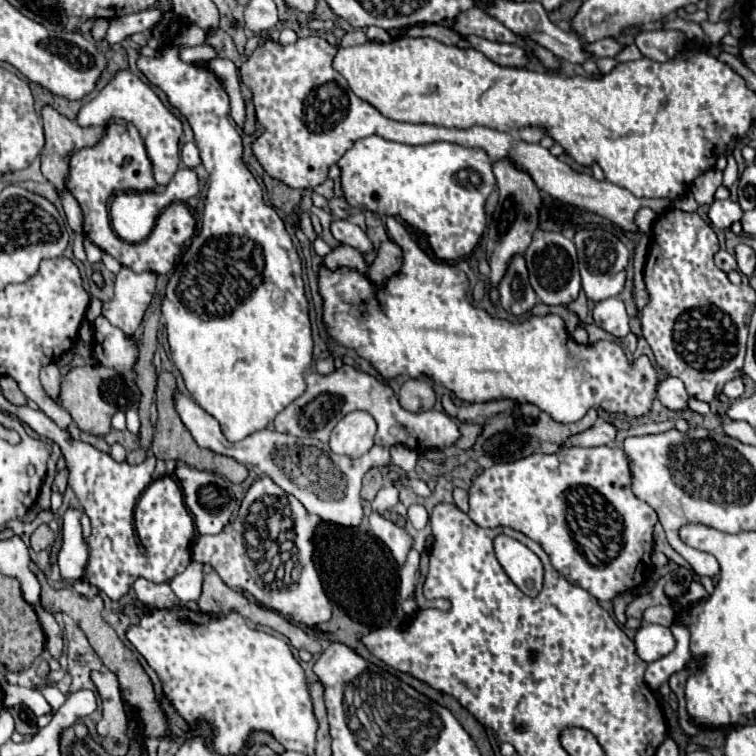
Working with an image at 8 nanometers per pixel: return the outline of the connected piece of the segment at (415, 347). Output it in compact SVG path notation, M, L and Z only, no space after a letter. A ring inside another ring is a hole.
M403 252L403 268L399 276L393 276L383 288L369 282L363 274L347 268L319 272L319 292L323 296L323 320L329 326L329 334L343 346L357 350L357 354L369 360L383 378L395 376L429 376L453 390L459 400L483 402L513 398L519 402L531 402L543 412L551 414L561 424L577 422L593 406L601 406L607 412L623 412L627 416L643 416L649 412L655 400L657 382L667 378L665 370L653 368L647 356L637 358L633 364L625 358L625 352L615 342L597 342L593 346L575 344L567 336L563 320L559 316L531 316L521 324L507 320L495 320L485 310L471 306L467 300L469 280L463 270L453 264L439 262L427 252Z

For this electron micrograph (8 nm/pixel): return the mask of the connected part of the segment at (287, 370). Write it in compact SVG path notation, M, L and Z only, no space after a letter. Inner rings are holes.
M167 46L161 58L139 58L137 60L137 68L147 76L147 80L153 86L159 86L169 104L179 108L179 112L187 118L187 122L191 124L193 132L195 132L195 144L201 152L201 160L203 166L209 172L209 190L205 196L205 210L201 216L201 228L199 232L193 236L189 248L183 252L181 260L177 262L169 282L167 282L167 292L165 292L165 300L163 300L163 318L165 318L165 328L167 328L167 340L169 340L169 350L171 350L171 360L173 364L179 368L185 386L191 394L191 398L205 410L209 412L213 418L217 418L217 422L221 424L221 430L225 434L225 438L229 438L231 442L237 442L245 436L249 436L255 430L267 428L267 424L295 398L299 398L305 392L305 380L303 380L303 372L311 366L311 358L313 358L313 338L311 338L311 322L309 322L309 302L305 296L305 284L301 278L301 258L291 242L289 232L285 230L283 220L279 218L277 210L269 204L263 202L263 188L257 184L257 180L253 178L253 174L247 170L245 162L243 162L243 144L241 144L241 136L235 130L235 126L229 122L229 98L225 94L225 90L221 88L219 80L215 78L213 72L209 72L207 68L195 66L195 64L185 64L179 60L177 56L179 48L171 48Z

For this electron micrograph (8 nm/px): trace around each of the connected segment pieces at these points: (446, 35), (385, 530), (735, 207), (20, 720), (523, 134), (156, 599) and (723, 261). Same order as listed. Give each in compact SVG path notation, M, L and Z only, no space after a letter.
M413 26L407 30L407 36L431 36L431 38L437 38L439 42L445 42L445 44L457 44L461 40L461 36L453 30L453 28L447 28L447 26Z
M373 512L369 516L369 526L371 526L373 534L387 544L387 548L391 550L391 554L395 556L395 560L399 564L403 564L409 546L413 546L413 538L407 534L407 530L395 526L391 520L385 520L377 512Z
M715 200L709 208L709 220L713 226L717 228L731 228L733 222L737 222L741 218L743 210L737 202L733 200Z
M13 706L13 708L9 708L9 712L11 712L13 720L15 720L15 730L19 734L33 736L33 734L39 732L39 728L37 728L37 716L29 708L25 708L25 706Z
M521 128L517 130L517 136L525 142L539 142L545 136L543 128Z
M137 578L133 584L133 590L137 594L137 598L151 608L191 608L191 610L199 610L197 602L187 602L183 604L173 590L169 588L169 584L153 584L145 578Z
M719 250L719 252L715 254L715 264L717 264L717 268L721 268L723 272L737 270L737 260L735 260L735 256L731 256L731 254L725 252L725 250Z

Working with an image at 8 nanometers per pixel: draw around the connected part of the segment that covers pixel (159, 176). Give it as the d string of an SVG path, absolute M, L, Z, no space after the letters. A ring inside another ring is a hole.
M129 70L117 72L117 76L99 92L99 96L81 108L77 122L79 126L105 126L105 118L123 118L139 130L147 146L147 156L153 164L153 178L157 184L165 186L179 166L179 140L183 136L183 124L159 100L151 86L147 86L139 76Z

